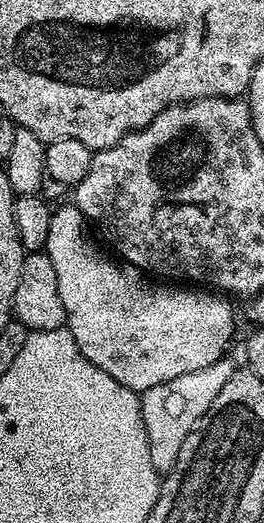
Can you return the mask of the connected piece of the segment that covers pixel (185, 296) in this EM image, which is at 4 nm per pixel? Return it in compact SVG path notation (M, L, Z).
M77 206L57 207L44 253L56 268L56 284L60 284L66 313L65 329L72 332L76 348L96 368L108 372L124 388L141 392L156 388L156 384L168 384L176 376L200 372L200 368L208 368L208 364L224 357L234 338L234 310L229 297L182 284L149 286L143 271L115 260L90 239L86 229L86 217Z

